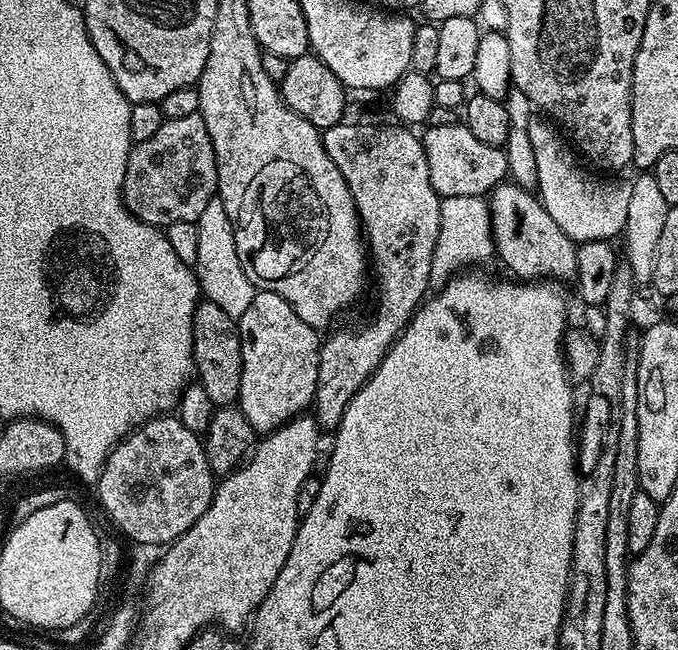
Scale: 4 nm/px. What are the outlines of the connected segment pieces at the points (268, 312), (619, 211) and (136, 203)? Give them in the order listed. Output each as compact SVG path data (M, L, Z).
M257 291L254 302L250 302L246 314L240 316L238 323L242 346L242 386L238 407L255 432L267 434L301 415L307 409L304 407L307 404L309 407L315 401L322 340L317 329L311 328L306 322L302 322L302 318L298 318L298 314L294 314L286 298L278 298L278 294L273 292Z
M533 118L528 129L530 130L530 146L534 149L534 162L538 162L538 182L536 183L536 188L538 189L540 201L546 206L550 218L554 218L554 222L558 222L558 226L562 226L564 233L570 239L577 242L608 240L613 238L612 236L619 237L626 226L626 210L630 210L631 183L627 179L625 181L616 180L620 178L599 180L598 177L591 176L587 172L589 169L574 155L569 141L565 139L561 129L555 123L549 122L544 118Z
M195 112L189 114L187 118L165 120L151 138L146 138L146 142L133 144L124 171L124 205L132 215L147 224L157 226L167 226L174 222L195 224L202 210L206 210L208 203L217 195L217 182L218 166L214 146L210 142L210 134L206 134L206 122L199 112Z

